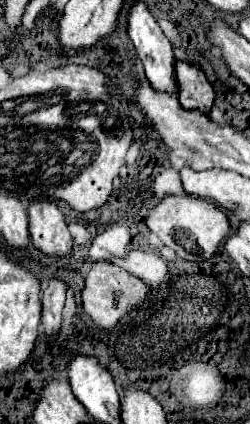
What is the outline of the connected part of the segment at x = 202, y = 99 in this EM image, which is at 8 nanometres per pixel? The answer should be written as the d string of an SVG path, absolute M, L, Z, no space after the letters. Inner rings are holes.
M177 62L175 76L179 86L179 102L183 108L201 110L209 116L209 110L215 106L213 86L207 82L205 74L195 64Z

